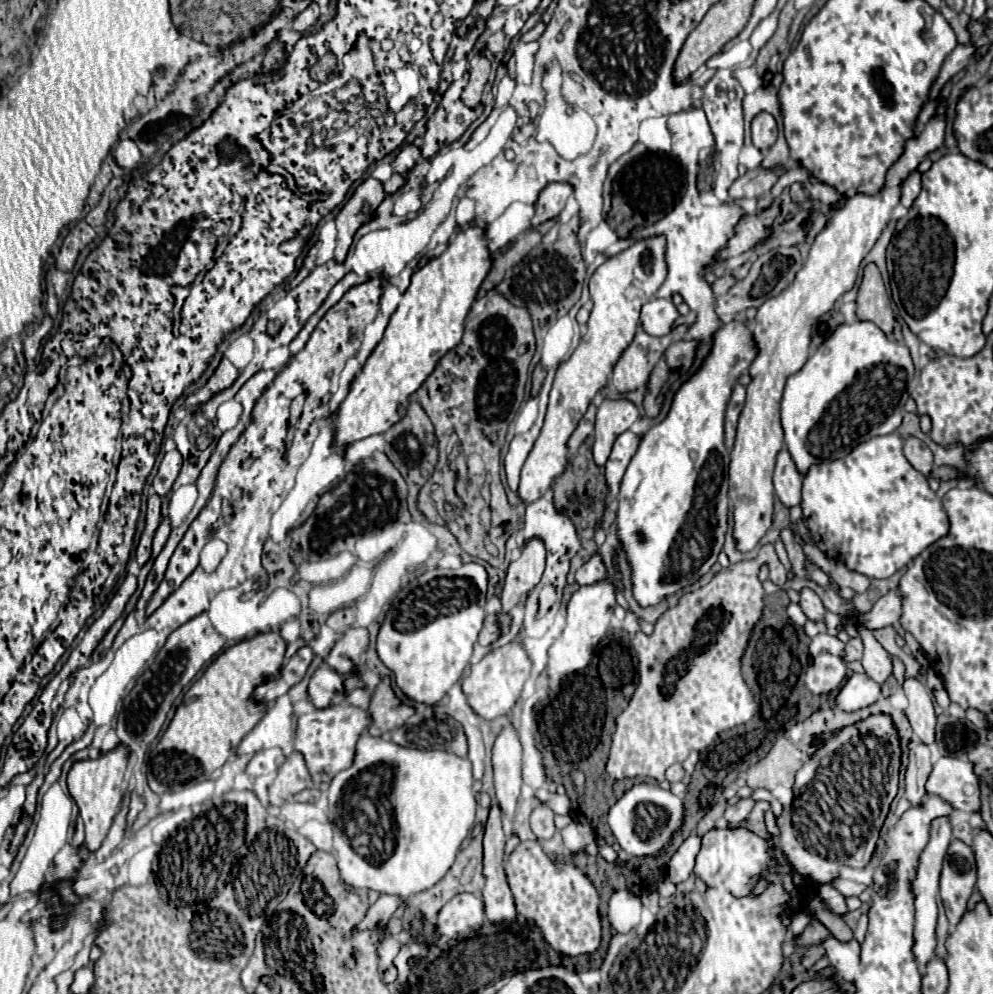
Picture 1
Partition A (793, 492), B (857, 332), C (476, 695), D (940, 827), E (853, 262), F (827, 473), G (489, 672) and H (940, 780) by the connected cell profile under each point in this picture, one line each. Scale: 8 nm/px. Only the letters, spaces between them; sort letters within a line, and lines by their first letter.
A
B
C G
D
E
F
H

